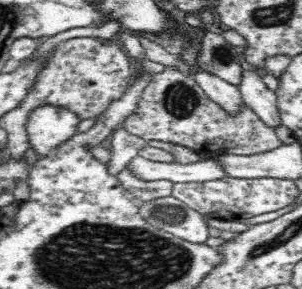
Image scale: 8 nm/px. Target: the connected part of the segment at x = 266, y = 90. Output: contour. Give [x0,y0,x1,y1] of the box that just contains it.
[237,64,282,127]

